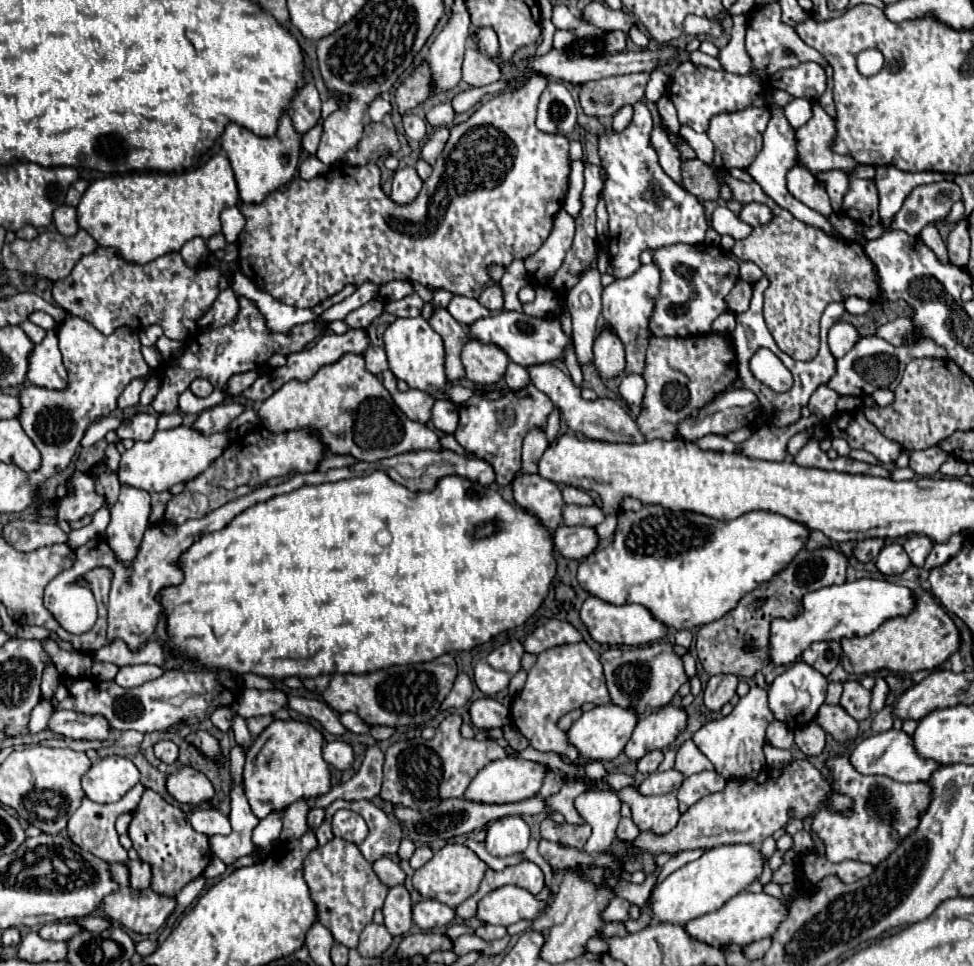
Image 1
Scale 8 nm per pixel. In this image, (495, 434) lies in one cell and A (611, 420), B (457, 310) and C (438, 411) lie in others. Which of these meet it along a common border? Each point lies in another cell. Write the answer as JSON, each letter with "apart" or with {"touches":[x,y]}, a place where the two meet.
{"A":{"touches":[543,393]},"B":"apart","C":{"touches":[458,420]}}

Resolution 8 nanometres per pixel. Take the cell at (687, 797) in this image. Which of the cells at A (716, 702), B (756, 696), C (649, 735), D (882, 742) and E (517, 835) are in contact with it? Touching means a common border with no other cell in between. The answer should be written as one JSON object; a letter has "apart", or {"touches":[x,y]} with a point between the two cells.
{"A":"apart","B":{"touches":[720,774]},"C":"apart","D":"apart","E":"apart"}

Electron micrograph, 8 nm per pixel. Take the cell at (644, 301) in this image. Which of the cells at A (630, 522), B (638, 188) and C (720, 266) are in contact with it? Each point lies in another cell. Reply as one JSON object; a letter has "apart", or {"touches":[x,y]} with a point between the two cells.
{"A":"apart","B":{"touches":[630,275]},"C":{"touches":[656,297]}}

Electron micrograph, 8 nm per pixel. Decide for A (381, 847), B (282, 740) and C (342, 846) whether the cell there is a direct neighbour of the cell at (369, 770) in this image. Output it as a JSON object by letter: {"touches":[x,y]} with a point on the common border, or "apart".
{"A":{"touches":[348,800]},"B":{"touches":[320,795]},"C":"apart"}

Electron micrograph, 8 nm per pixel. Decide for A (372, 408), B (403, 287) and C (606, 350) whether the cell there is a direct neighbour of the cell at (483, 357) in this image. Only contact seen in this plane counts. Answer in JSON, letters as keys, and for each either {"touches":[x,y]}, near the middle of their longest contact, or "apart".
{"A":"apart","B":"apart","C":"apart"}

